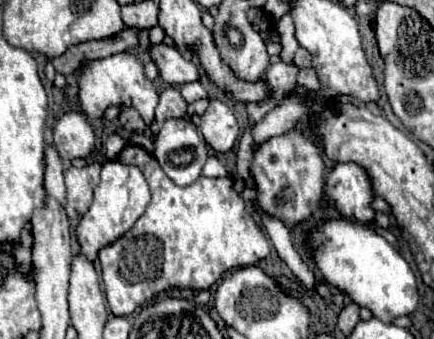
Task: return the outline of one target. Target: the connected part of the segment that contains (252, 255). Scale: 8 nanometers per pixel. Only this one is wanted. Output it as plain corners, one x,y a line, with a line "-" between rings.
126,145
118,159
122,163
132,163
142,169
146,183
152,191
152,201
150,201
148,209
144,211
144,215
134,223
134,227
128,233
124,233
112,245
106,245
98,251
106,299
108,299
108,305
114,315
122,315
122,317
132,315
136,311
136,307
140,307
144,303
152,303
158,295
172,291
172,289
194,289
194,291
208,289
228,269
244,267
244,265
258,265
260,259
270,255
268,237
254,223
252,215
244,207
244,201
232,189
230,177
200,175
194,183
190,183
186,187
178,187
162,171
158,161
142,147

